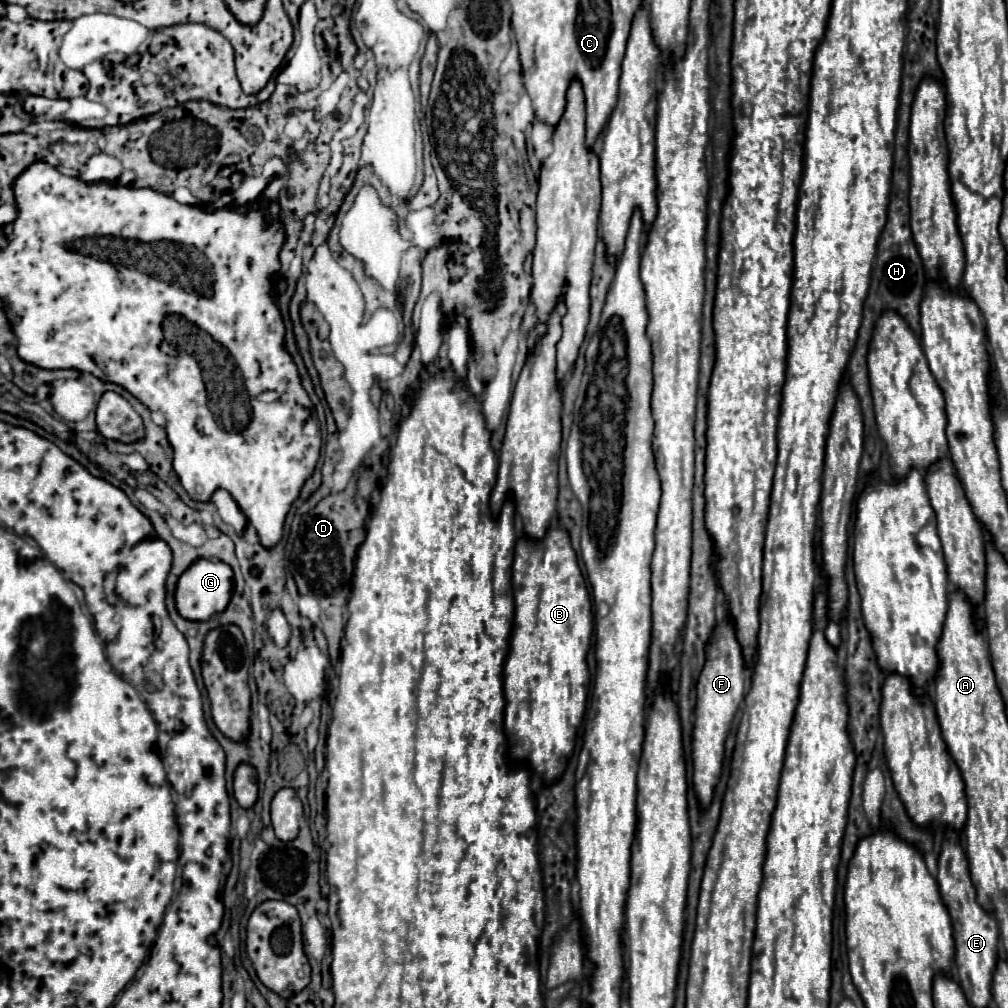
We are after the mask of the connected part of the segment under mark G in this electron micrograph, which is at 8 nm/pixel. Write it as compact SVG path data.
M196 560L176 584L176 608L186 620L208 620L214 612L222 612L232 596L232 568L220 560Z

